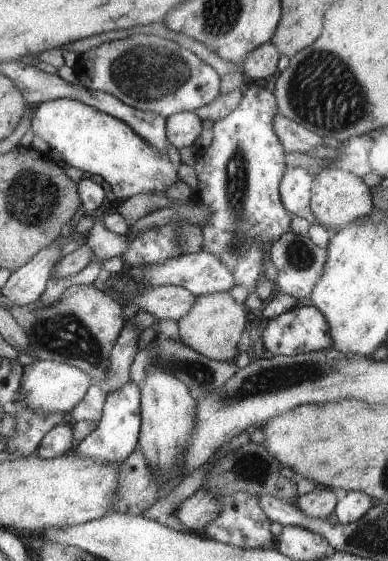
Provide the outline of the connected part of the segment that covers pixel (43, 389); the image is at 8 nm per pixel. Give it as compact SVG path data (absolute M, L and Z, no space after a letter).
M40 360L24 366L23 377L18 388L18 398L22 398L30 408L44 412L46 416L50 412L68 413L77 405L91 385L90 376L78 368L58 362Z

